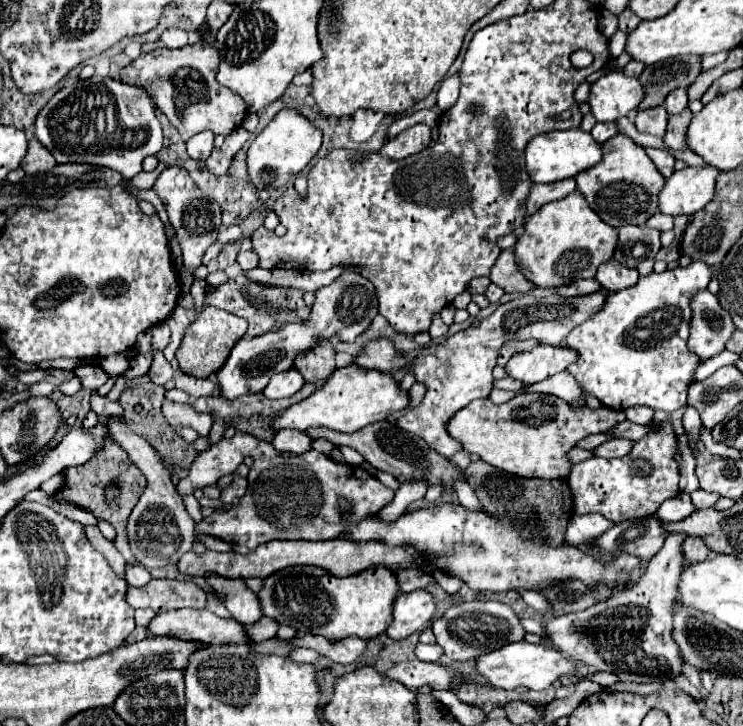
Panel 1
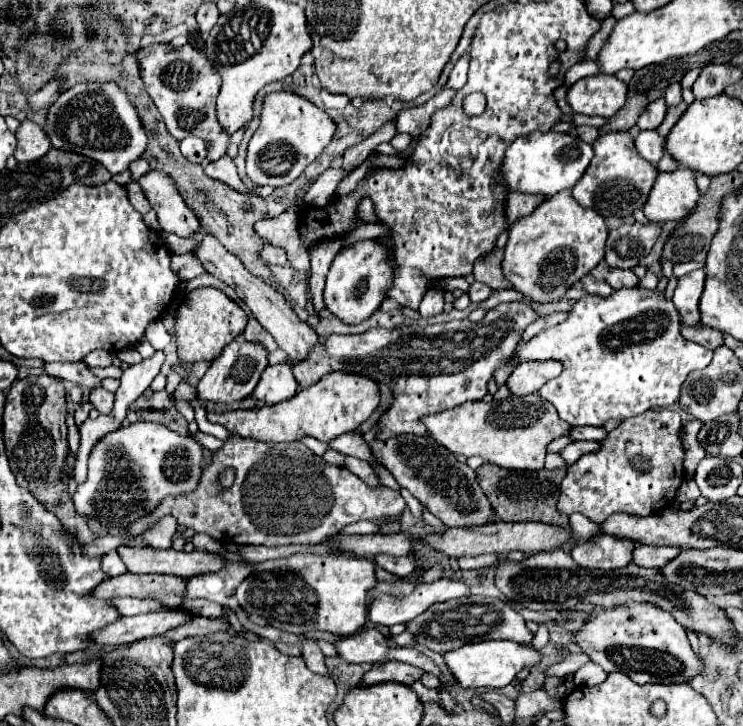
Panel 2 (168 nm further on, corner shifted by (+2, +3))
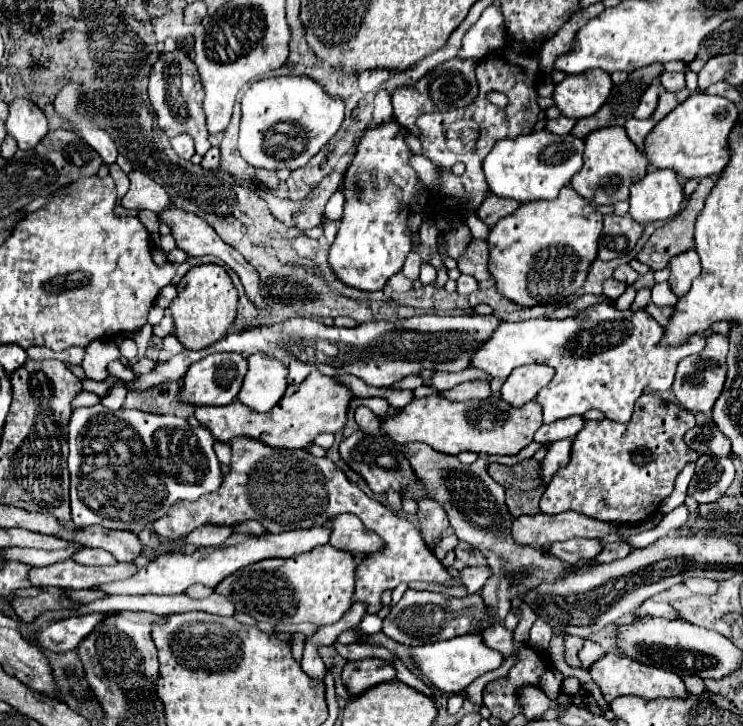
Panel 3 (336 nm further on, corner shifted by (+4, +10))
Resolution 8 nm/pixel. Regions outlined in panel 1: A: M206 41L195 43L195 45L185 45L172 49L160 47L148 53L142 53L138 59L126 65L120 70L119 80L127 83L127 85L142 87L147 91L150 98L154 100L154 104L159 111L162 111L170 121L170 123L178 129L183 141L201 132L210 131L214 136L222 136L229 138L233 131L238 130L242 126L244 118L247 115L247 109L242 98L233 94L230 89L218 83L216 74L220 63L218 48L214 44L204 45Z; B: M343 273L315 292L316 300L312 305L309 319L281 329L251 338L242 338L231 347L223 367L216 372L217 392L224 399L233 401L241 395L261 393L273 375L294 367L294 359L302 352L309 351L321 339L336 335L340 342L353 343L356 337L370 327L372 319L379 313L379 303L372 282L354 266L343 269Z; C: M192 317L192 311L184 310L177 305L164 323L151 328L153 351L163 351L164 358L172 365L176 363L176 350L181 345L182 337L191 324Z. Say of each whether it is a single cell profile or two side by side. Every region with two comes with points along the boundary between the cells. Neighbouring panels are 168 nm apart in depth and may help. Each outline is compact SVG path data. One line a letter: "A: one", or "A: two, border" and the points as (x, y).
A: one
B: one
C: two, border (164, 323), (168, 325), (170, 336), (168, 344), (161, 350)

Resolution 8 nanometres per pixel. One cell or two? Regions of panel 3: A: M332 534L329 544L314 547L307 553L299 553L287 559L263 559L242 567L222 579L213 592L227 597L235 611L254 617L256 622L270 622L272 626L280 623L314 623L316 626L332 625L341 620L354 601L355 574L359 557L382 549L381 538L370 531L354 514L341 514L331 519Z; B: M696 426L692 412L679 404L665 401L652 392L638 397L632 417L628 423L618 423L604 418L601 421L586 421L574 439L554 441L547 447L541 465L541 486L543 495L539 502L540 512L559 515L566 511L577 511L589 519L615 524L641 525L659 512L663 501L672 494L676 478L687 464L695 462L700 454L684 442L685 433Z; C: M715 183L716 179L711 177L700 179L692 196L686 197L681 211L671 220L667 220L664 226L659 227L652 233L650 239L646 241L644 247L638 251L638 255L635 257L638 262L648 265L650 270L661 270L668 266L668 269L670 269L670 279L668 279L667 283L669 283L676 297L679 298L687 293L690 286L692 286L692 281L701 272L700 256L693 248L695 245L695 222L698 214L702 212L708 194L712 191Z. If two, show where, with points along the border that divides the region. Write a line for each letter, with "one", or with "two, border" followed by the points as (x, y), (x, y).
A: two, border (329, 544), (350, 552), (358, 558)
B: two, border (573, 440), (570, 446), (568, 462), (542, 489)
C: two, border (693, 248), (688, 248), (672, 256), (669, 259), (668, 265)

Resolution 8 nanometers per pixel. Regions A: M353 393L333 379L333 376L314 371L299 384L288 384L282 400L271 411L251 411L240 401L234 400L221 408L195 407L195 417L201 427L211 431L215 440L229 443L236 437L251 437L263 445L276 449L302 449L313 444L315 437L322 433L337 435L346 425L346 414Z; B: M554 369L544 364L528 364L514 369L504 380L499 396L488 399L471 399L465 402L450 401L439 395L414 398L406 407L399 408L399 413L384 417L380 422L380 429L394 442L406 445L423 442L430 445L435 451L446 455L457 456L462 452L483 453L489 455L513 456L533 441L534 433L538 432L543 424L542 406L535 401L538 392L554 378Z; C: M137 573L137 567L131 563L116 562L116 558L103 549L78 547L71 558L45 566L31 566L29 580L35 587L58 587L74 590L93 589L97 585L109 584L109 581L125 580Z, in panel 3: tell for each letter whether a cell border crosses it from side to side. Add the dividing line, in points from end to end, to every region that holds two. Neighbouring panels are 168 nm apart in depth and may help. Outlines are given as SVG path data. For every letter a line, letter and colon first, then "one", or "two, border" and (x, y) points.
A: one
B: two, border (499, 396), (512, 406), (520, 406), (530, 399), (534, 400)
C: two, border (71, 558), (78, 563), (86, 565), (116, 563)

